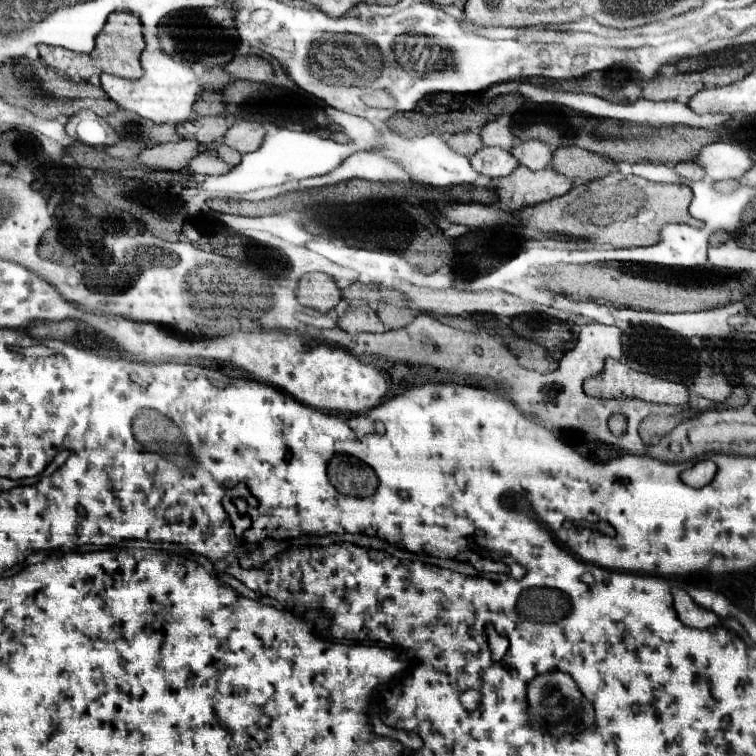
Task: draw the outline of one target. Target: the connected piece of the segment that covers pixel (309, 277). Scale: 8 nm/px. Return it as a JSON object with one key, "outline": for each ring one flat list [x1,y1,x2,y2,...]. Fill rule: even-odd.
{"outline":[[314,272,302,276,302,280,298,282,296,298,302,306,314,308,318,312,330,312,340,302,342,296,340,296,340,288,330,276]]}

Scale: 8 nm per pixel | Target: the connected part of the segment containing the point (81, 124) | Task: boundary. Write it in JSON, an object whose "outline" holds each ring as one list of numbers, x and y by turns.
{"outline":[[82,110,70,116,66,132,74,140,80,140,88,146,110,146,120,140,120,136,110,128,110,124,102,116,96,116,90,110]]}

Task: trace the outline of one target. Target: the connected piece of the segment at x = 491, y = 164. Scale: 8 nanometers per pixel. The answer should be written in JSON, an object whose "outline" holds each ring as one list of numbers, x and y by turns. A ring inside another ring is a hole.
{"outline":[[480,148,470,158,470,164,474,166,476,172,484,176,500,178,514,172,514,168,518,166,518,160,514,160,514,156,510,156,510,152,504,148]]}

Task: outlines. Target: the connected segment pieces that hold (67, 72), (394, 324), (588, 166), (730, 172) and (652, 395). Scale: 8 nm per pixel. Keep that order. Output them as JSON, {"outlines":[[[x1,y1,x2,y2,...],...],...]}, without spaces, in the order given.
{"outlines":[[[114,12,108,16,102,32,96,36,96,48,90,54,76,54,68,52,66,48,40,46,40,58,46,62,46,66,58,70,60,74,72,80,88,80,92,74,102,74,102,72,134,80,142,76,142,66,140,66,142,50,144,50,144,38,142,38,140,20,128,12]],[[378,304,376,312,378,312,378,318,382,320,382,324,388,326,388,328,404,328,418,314,412,308,396,308,396,306,390,306,390,304]],[[578,146,556,148,550,166,558,174,564,174,570,180,578,180,578,182,590,182,594,178,602,178,612,172,610,158,582,150]],[[712,142,704,146,696,156,696,164,700,164,714,180,740,178,752,168,748,152,734,142]],[[606,360,604,370,594,376,588,378,584,382,584,392,588,396,596,396,596,398,638,398,638,400,646,400,646,402,654,402,654,404,686,404,688,402,688,388,678,384,678,382,670,382,670,380,662,380,650,374,642,374,632,370,628,364,620,362,620,360]]]}

